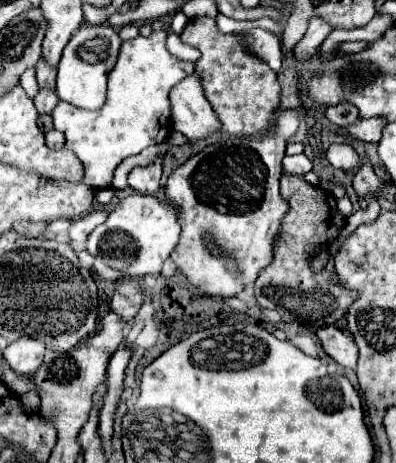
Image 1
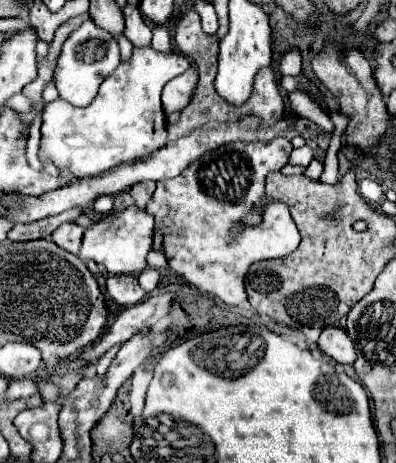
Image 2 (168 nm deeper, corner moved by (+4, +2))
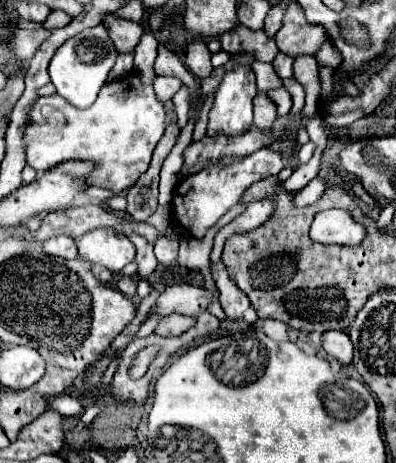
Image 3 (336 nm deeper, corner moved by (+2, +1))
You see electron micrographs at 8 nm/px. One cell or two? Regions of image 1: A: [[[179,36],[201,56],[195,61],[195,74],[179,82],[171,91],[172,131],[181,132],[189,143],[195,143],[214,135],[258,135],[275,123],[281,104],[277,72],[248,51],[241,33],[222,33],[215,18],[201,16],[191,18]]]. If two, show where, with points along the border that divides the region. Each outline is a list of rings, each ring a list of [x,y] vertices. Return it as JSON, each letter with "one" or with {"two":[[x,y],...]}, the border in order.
{"A":{"two":[[194,74],[198,77],[203,95],[221,124],[220,134]]}}

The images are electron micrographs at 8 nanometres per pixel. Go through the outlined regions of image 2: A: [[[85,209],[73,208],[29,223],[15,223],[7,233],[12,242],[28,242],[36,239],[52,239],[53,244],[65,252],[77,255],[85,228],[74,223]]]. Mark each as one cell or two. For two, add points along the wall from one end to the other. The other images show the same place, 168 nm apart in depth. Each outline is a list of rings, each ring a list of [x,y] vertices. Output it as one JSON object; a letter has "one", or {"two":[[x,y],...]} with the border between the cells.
{"A":{"two":[[73,223],[62,223],[49,238]]}}

